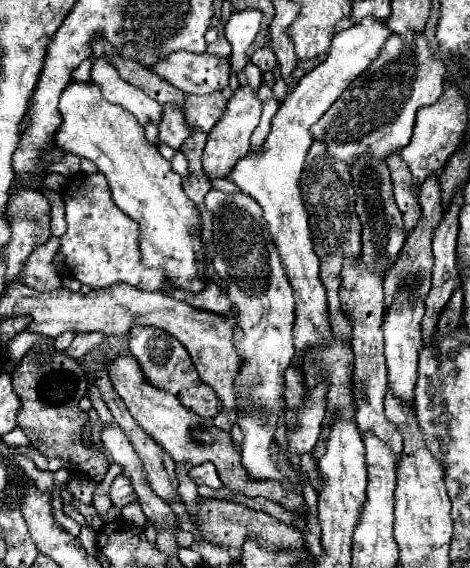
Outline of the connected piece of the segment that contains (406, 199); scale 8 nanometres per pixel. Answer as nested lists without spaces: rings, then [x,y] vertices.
[[[392,153],[386,159],[386,163],[388,163],[388,169],[392,173],[392,181],[394,181],[396,205],[404,217],[404,229],[408,233],[412,233],[416,223],[420,221],[420,205],[418,205],[414,191],[412,191],[412,175],[410,175],[406,163],[402,163],[402,159],[398,157],[398,153]]]

